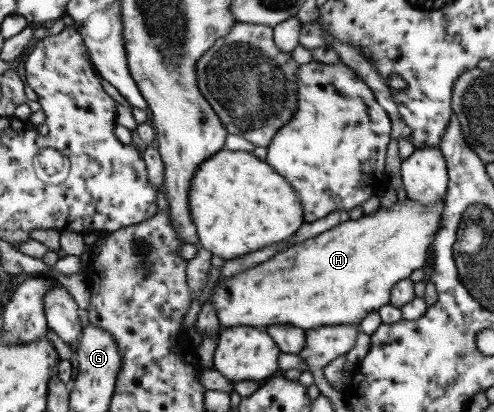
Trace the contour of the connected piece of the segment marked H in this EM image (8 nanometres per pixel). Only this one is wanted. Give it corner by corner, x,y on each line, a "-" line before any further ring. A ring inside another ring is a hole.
406,197
404,201
390,208
381,208
372,213
362,215
356,220
349,220
337,225
325,233
306,239
287,248
265,265
257,265
246,269
223,281
223,287
213,291
211,295
220,322
225,327
235,325
253,325
265,327
267,323
291,323
301,329
313,329
321,326
357,325
371,313
388,306
392,301
394,287
404,279
409,279
413,271
429,267
432,257
432,245
437,231
442,229
442,217
446,208
445,200
423,205
417,200

